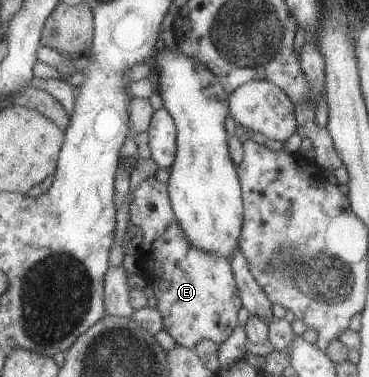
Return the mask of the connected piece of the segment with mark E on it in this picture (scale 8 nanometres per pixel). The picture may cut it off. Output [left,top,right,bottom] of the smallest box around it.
[128,176,242,350]

